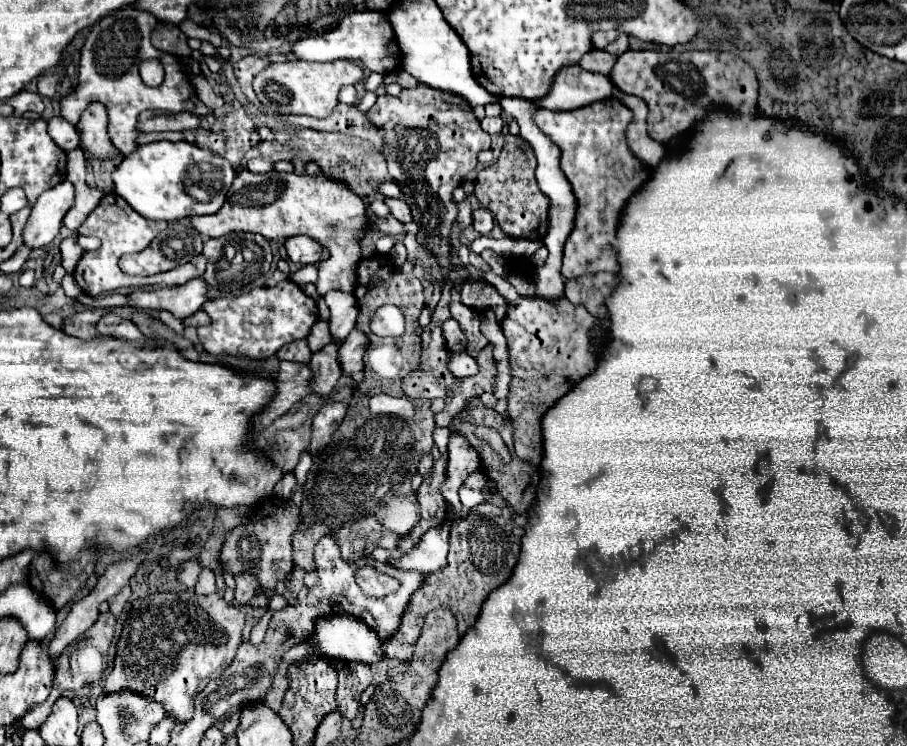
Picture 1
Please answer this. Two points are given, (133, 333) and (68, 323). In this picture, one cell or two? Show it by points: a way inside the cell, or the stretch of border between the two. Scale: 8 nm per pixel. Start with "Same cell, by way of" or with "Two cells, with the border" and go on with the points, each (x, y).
Two cells, with the border (98, 336), (95, 326), (97, 325), (97, 322), (104, 316), (105, 312)

